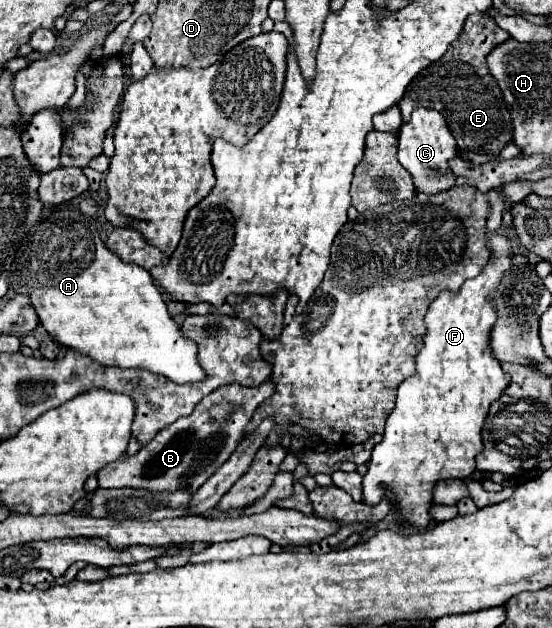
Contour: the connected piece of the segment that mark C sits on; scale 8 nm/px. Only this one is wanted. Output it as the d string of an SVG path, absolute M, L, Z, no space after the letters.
M432 108L414 110L412 120L404 124L398 134L398 162L412 174L414 188L424 194L450 190L456 182L454 172L448 168L448 160L452 158L456 158L456 140L450 134L442 114Z

